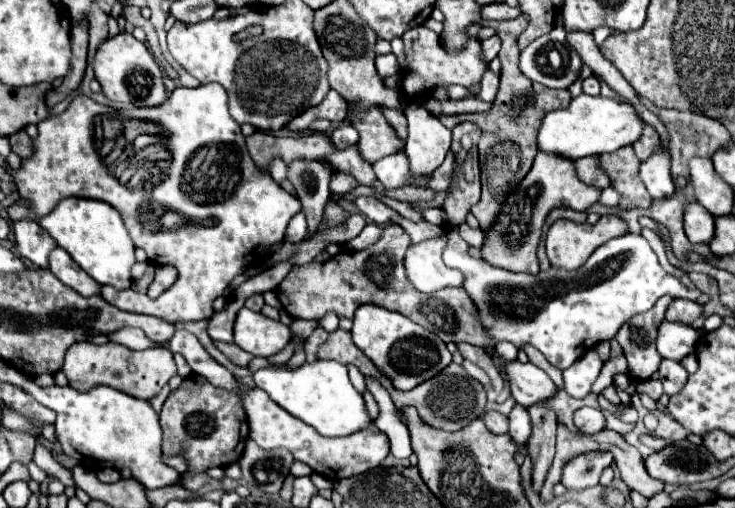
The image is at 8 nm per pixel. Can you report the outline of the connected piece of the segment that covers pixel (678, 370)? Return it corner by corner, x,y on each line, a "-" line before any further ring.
662,360
658,374
660,374
660,382
664,384
664,392
668,396
674,396
676,392
680,392
688,380
688,372
682,368
680,362
674,362
674,360

